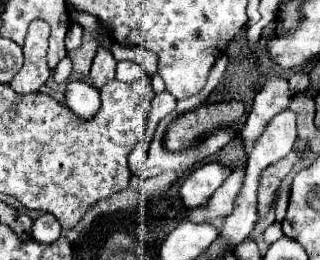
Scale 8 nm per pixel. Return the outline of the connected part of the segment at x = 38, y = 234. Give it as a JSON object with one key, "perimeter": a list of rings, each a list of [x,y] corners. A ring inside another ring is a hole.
{"perimeter":[[[43,213],[39,219],[35,219],[35,223],[33,223],[33,237],[39,243],[53,243],[53,241],[59,239],[59,235],[61,235],[61,225],[55,219],[55,215]]]}

